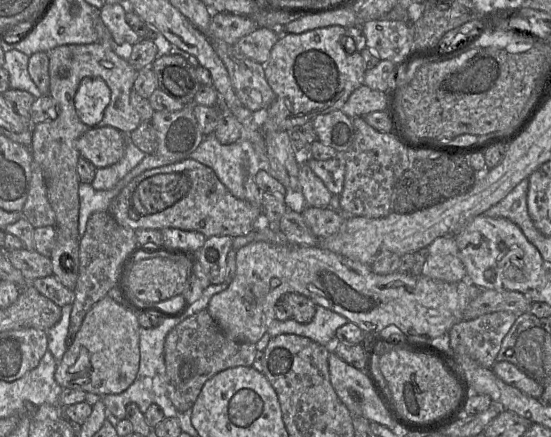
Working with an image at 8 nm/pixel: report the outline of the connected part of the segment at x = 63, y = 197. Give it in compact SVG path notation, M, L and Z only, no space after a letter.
M99 41L90 44L57 46L47 52L49 57L49 95L56 105L57 117L32 126L30 151L33 161L42 169L47 196L56 215L56 225L65 236L78 239L80 184L77 163L81 157L77 139L94 127L111 126L129 134L141 123L130 102L137 71L129 64L119 47Z

